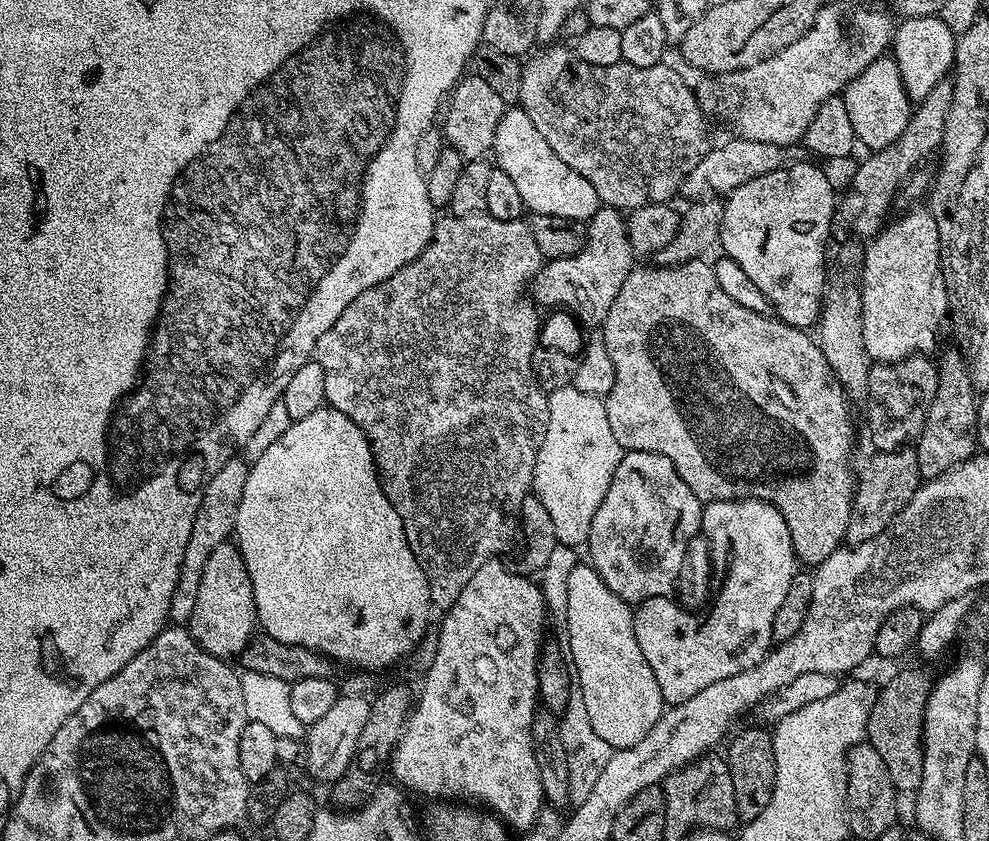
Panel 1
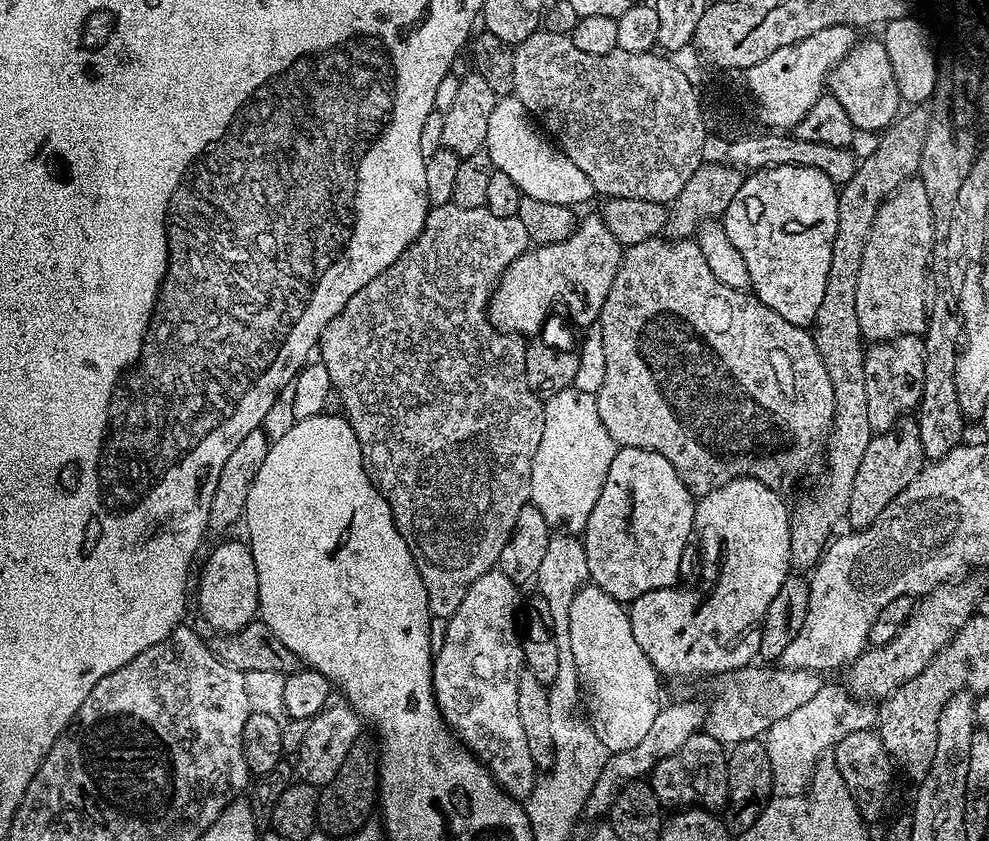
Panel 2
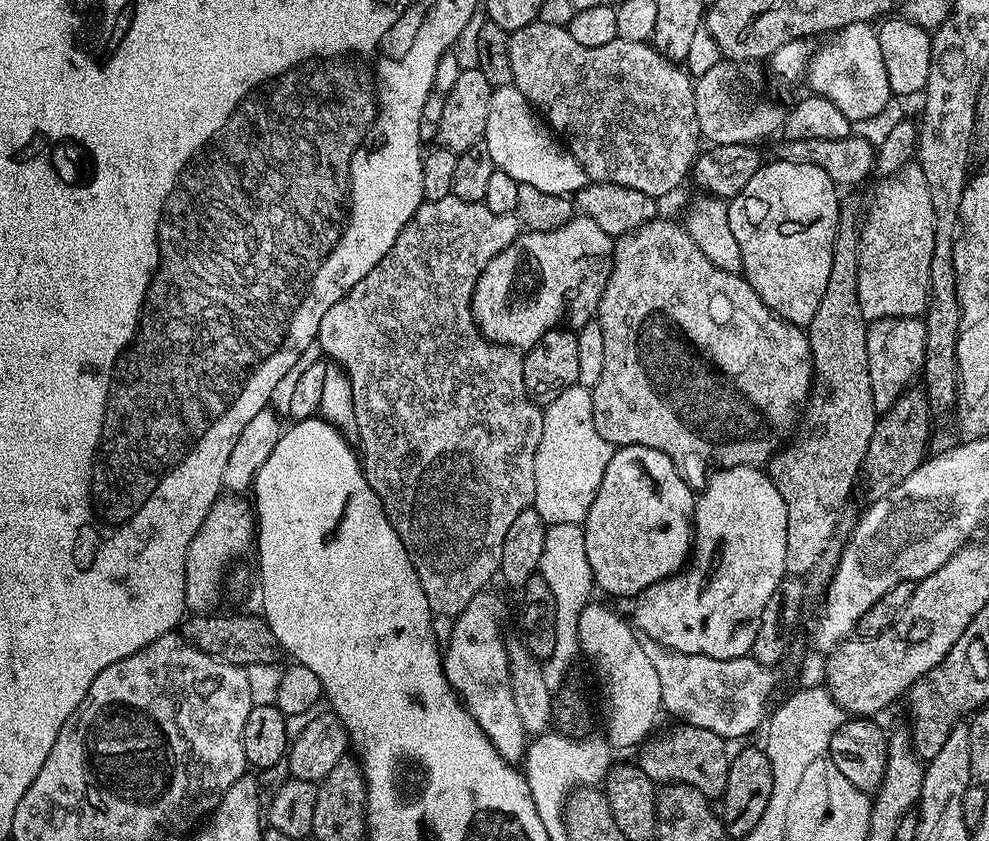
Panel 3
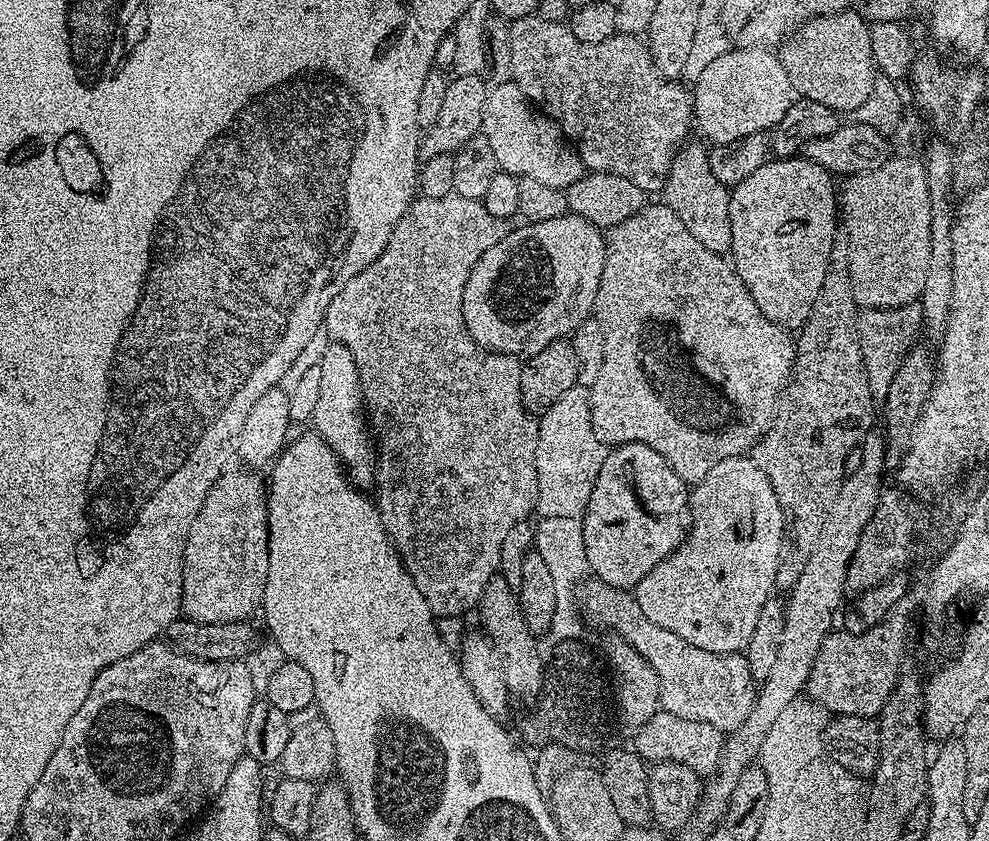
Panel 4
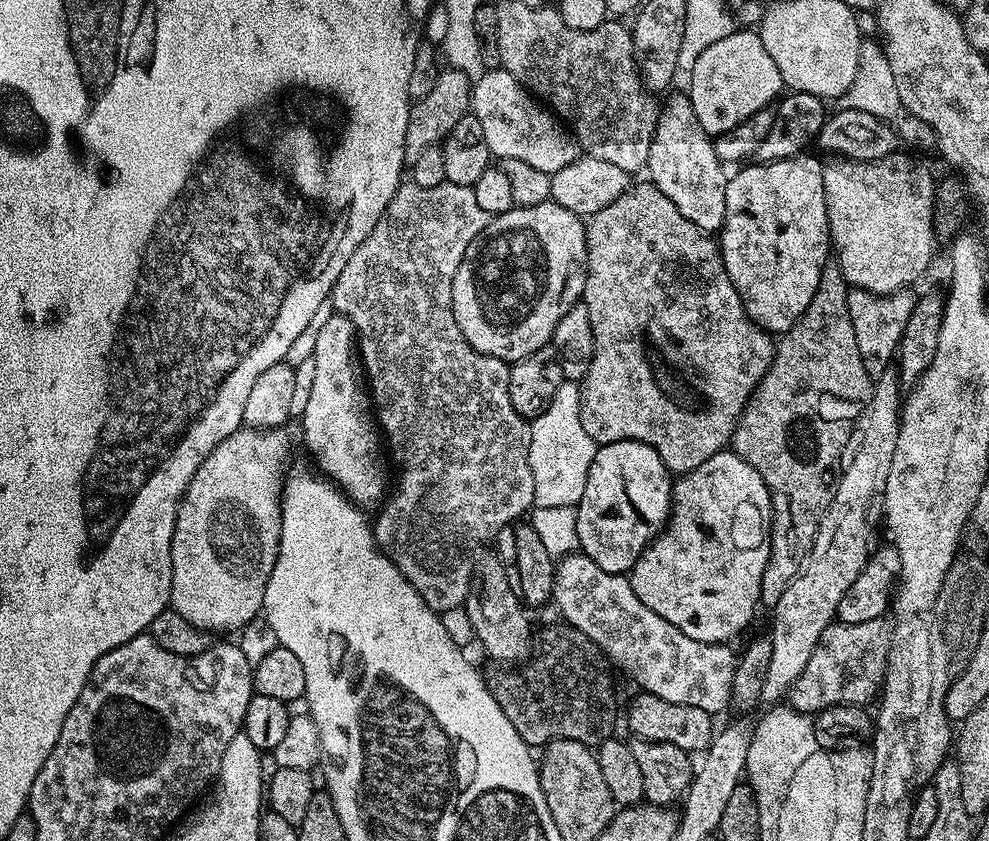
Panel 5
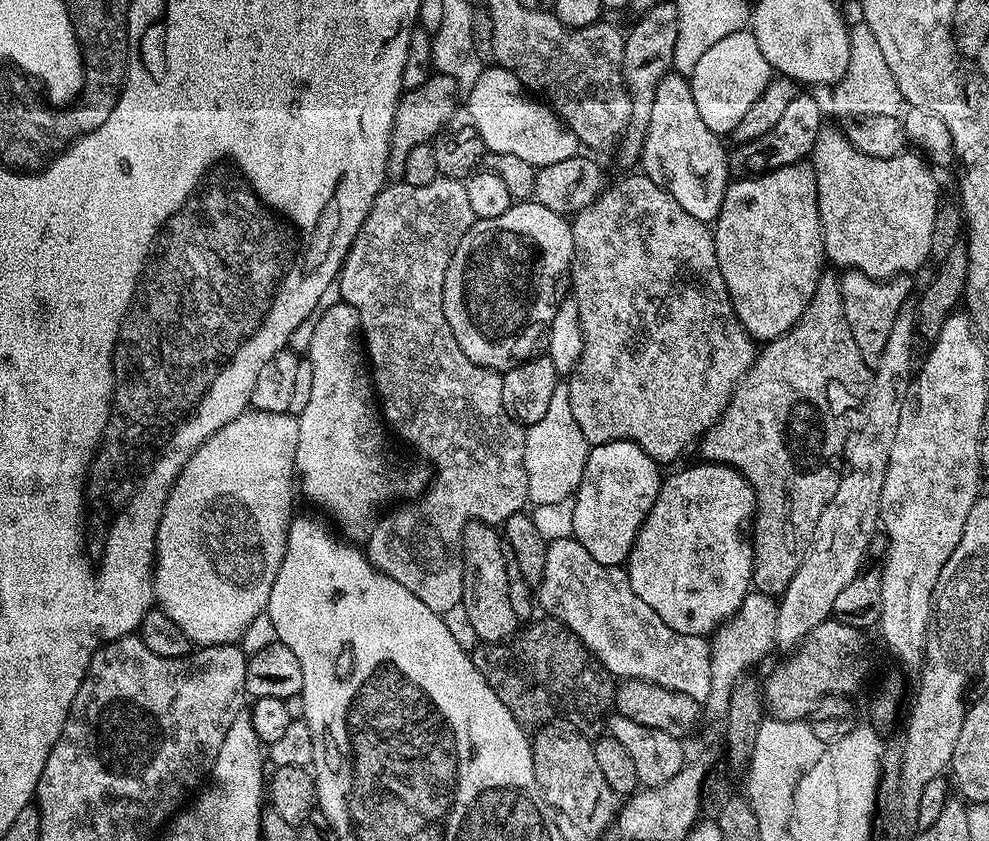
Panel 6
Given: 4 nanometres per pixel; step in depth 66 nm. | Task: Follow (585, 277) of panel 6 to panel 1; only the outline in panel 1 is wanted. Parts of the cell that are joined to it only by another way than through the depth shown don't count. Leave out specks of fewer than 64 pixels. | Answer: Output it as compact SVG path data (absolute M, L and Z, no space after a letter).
M699 259L671 266L655 266L656 268L636 266L626 282L622 282L622 290L618 290L618 298L614 298L610 314L606 314L602 325L606 351L614 361L614 390L603 397L606 418L610 418L610 430L614 438L618 438L618 446L622 450L653 452L670 458L682 482L686 482L686 486L690 486L690 490L702 502L751 498L774 505L782 518L786 518L797 561L804 566L815 566L830 558L830 554L841 547L850 522L852 500L856 497L858 476L854 468L852 472L852 418L848 414L849 401L844 389L836 383L819 343L813 337L811 340L805 329L790 326L775 315L763 316L754 310L746 310L746 306L738 306L738 302L734 302L734 298L730 298L730 294L718 286L715 267L711 263L704 263L703 259Z

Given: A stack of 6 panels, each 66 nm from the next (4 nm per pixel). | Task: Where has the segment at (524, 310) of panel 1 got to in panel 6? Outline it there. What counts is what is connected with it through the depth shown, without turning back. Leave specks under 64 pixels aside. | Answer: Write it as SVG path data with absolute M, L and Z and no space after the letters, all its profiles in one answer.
M439 175L434 182L430 182L430 186L410 186L403 182L389 183L376 196L376 201L372 203L372 209L368 211L368 217L365 218L359 234L354 238L352 248L348 251L347 258L344 259L344 266L340 269L338 277L341 301L349 304L360 319L360 331L366 345L366 355L374 373L374 387L379 403L382 405L383 419L395 435L397 432L410 447L417 448L429 460L427 463L434 473L434 479L431 481L430 487L419 499L400 506L405 506L405 508L397 507L381 516L375 528L366 537L366 545L368 544L366 555L369 562L378 571L394 578L394 582L402 582L402 586L406 586L406 590L410 590L410 594L415 594L422 602L426 602L426 606L430 606L430 610L441 614L449 612L454 606L461 604L464 599L464 557L458 554L458 537L463 533L465 526L473 522L483 522L493 526L499 525L511 518L514 513L525 511L526 505L529 503L528 479L526 478L526 466L524 465L526 428L525 425L519 424L514 418L510 418L510 414L506 410L502 400L503 375L492 368L483 368L474 362L470 362L470 358L466 358L466 354L462 354L462 346L458 346L458 342L450 330L450 322L446 322L446 314L444 313L446 270L450 266L450 260L456 247L462 242L462 238L466 234L466 230L470 230L470 226L475 224L477 219L474 210L470 210L470 194L464 180L451 180Z

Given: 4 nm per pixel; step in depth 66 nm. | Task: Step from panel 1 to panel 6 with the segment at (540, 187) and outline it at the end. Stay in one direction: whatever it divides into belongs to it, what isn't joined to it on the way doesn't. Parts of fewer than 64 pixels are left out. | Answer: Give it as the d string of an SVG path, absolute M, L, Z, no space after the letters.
M485 67L473 88L466 93L466 100L466 110L470 118L474 118L474 126L478 126L478 134L482 134L482 142L489 152L514 154L533 164L537 170L581 155L580 140L567 124L547 103L529 95L520 79L504 68Z

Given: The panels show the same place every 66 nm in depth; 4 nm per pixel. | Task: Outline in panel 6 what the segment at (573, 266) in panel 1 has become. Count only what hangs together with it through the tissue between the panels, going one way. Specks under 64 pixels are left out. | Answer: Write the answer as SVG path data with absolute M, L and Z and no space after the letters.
M535 199L513 203L512 207L506 210L506 214L498 214L498 218L477 219L476 223L470 226L470 230L466 230L462 242L456 247L450 260L450 266L446 270L446 282L444 283L446 322L450 322L450 330L458 342L458 346L462 346L462 354L466 354L466 358L470 358L470 362L474 362L483 368L492 368L501 374L510 371L512 368L517 368L524 361L531 360L533 356L537 355L545 347L548 331L554 322L554 314L558 310L562 299L560 291L563 288L565 291L572 261L575 258L576 247L574 246L569 217L536 203Z

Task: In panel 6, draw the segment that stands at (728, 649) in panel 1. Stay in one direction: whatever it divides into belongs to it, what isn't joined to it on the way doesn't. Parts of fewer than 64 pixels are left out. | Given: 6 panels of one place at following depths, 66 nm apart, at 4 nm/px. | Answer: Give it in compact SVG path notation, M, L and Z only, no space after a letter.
M699 463L674 473L669 480L667 477L661 483L660 494L647 519L644 520L644 525L640 528L640 533L636 536L636 542L628 555L626 571L630 578L630 586L634 586L634 594L638 594L638 598L642 598L642 602L646 602L646 606L650 606L650 610L654 610L654 614L658 614L658 618L666 622L666 626L678 630L678 634L708 638L742 606L742 602L747 598L754 584L754 544L750 539L750 529L754 524L756 491L752 489L752 484L740 471L731 468L728 464Z

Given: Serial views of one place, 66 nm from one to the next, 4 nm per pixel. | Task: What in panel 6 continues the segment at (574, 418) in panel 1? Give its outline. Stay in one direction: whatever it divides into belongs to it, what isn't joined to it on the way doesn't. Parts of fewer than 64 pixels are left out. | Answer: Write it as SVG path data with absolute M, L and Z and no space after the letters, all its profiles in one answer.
M557 383L554 398L550 398L550 406L546 415L538 418L538 422L526 428L526 478L528 479L528 499L533 505L562 502L563 499L575 497L578 486L582 482L584 467L588 461L590 445L582 430L578 430L578 422L574 422L574 410L570 410L570 394L567 383Z

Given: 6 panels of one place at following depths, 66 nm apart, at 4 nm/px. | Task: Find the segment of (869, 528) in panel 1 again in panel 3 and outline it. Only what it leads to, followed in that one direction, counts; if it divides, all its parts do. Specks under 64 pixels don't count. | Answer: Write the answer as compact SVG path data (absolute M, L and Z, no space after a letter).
M909 387L907 392L901 394L876 421L874 434L870 434L870 446L864 455L862 480L868 483L869 497L878 500L890 494L898 482L906 482L914 470L923 464L926 459L924 446L928 442L928 397L919 387Z

